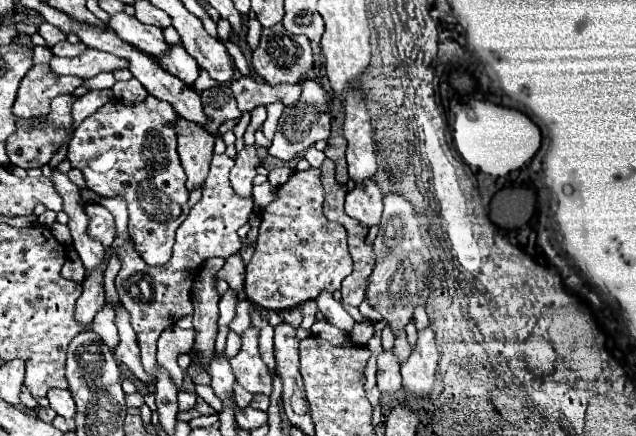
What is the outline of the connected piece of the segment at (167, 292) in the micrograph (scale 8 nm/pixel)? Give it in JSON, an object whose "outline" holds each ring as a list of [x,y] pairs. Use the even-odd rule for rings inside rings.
{"outline":[[[214,155],[208,179],[202,187],[202,199],[190,209],[190,215],[182,221],[182,225],[176,231],[176,243],[172,251],[172,261],[166,265],[156,265],[148,267],[138,253],[134,251],[132,245],[122,245],[122,241],[116,237],[114,239],[114,249],[118,251],[122,259],[122,269],[116,275],[116,291],[120,295],[122,305],[126,305],[130,313],[130,323],[134,327],[138,347],[140,347],[140,361],[144,371],[152,377],[152,381],[140,381],[144,387],[154,387],[156,385],[156,341],[160,333],[174,325],[174,321],[193,315],[191,300],[192,283],[194,277],[198,275],[202,263],[208,257],[222,255],[224,259],[230,257],[232,253],[238,253],[242,247],[242,241],[238,237],[238,229],[248,221],[252,213],[252,199],[240,199],[228,181],[228,173],[234,165],[234,159],[228,155]],[[140,281],[148,283],[150,291],[140,289]]]}

